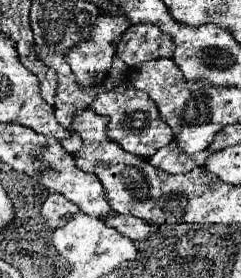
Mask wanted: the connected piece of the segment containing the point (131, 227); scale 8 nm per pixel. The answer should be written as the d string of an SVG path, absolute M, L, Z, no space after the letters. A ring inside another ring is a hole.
M110 215L104 219L104 223L108 227L114 227L116 231L120 231L124 237L132 239L132 241L138 241L138 239L146 239L148 235L152 235L152 225L148 225L146 221L138 219L138 217L132 217L132 215Z

